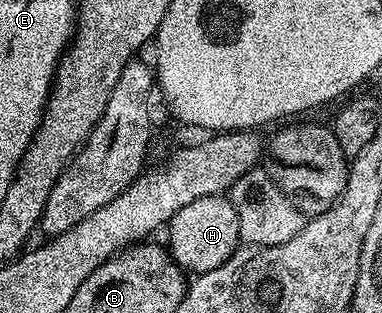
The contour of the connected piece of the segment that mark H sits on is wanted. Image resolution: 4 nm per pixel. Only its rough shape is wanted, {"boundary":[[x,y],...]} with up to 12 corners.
{"boundary":[[226,194],[185,205],[165,228],[171,256],[203,275],[239,250]]}

